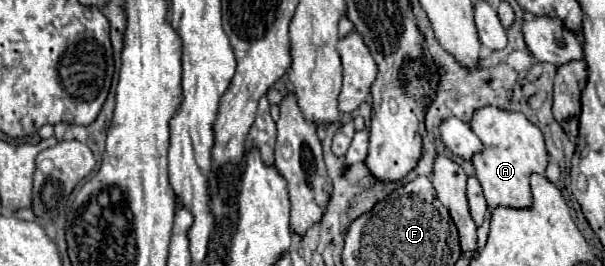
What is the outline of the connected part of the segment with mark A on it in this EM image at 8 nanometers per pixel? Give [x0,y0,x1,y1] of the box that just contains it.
[471,106,549,208]

